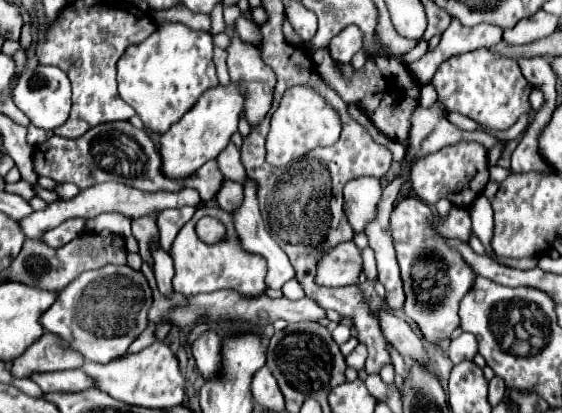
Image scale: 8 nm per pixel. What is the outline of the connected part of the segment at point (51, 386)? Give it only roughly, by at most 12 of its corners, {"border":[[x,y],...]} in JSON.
{"border":[[81,369],[33,373],[43,393],[75,393],[93,385]]}

